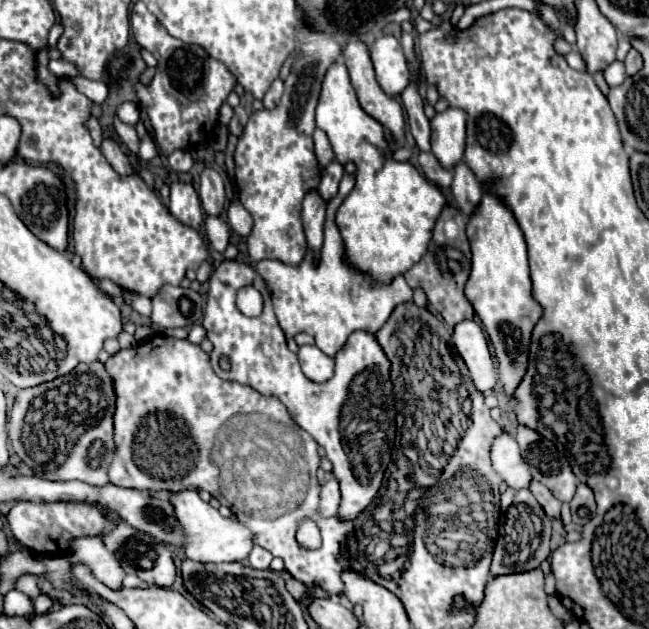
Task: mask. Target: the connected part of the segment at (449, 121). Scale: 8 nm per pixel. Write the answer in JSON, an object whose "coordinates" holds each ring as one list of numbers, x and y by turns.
{"coordinates":[[448,107,432,117,432,153,438,161,452,169,464,155,466,141,466,111,458,107]]}

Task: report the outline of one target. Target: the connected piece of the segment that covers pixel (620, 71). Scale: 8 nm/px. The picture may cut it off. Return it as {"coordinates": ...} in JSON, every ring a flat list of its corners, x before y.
{"coordinates":[[614,61,604,69,604,79,610,87,618,87,624,79,626,79,626,71,624,71,624,63,622,61]]}

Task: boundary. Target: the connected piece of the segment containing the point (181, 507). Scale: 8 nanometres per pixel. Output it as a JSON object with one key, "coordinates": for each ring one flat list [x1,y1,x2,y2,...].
{"coordinates":[[180,491,176,495,168,495,168,499,172,499,176,517,184,527,188,539,184,553,188,559,198,563,242,563,248,559,254,547,254,535,236,517,222,517,220,511,214,509,210,503,204,503,196,491]]}

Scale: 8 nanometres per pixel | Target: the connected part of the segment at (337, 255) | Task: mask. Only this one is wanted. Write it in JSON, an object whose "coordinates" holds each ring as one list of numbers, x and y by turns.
{"coordinates":[[344,175,336,197,328,201,324,243,318,257,312,251,308,251,298,265,288,265,276,259,264,259,256,265,260,277,272,289,274,311,284,335,294,337,296,333,304,331,312,335,316,339,316,345,330,357,334,357,334,353,346,343,352,331,378,331,388,321,396,305,412,299,412,289,408,287,402,275,396,275,390,283,376,283,368,273,362,273,354,265,346,263,344,241,334,223,334,213,344,201,344,197,352,191,352,187,354,177]]}

